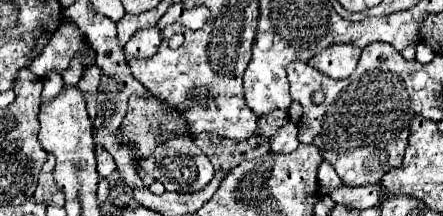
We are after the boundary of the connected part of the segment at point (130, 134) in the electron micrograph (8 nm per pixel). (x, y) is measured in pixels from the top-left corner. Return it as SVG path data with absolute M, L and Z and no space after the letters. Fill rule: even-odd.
M132 96L128 104L128 114L124 118L124 126L120 128L120 138L134 140L140 158L148 158L158 146L156 138L160 134L186 134L188 126L182 116L154 96L138 98Z

